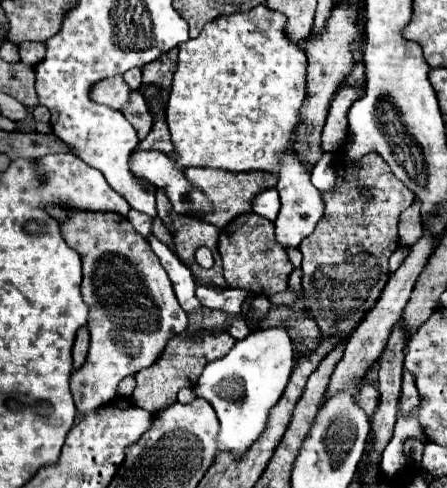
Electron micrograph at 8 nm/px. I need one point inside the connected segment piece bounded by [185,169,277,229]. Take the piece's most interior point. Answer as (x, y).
(231, 194)

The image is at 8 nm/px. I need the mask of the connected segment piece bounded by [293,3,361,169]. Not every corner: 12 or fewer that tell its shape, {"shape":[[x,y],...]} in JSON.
{"shape":[[357,7],[305,41],[307,97],[293,149],[313,169],[331,97],[353,69]]}

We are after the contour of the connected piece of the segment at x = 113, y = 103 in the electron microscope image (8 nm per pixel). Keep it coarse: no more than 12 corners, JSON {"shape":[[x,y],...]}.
{"shape":[[122,75],[101,79],[93,101],[117,109],[129,101],[131,89]]}

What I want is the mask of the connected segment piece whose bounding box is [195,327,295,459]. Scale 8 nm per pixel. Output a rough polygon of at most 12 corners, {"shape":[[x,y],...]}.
{"shape":[[267,327],[205,365],[195,393],[219,417],[217,453],[255,443],[295,351]]}

